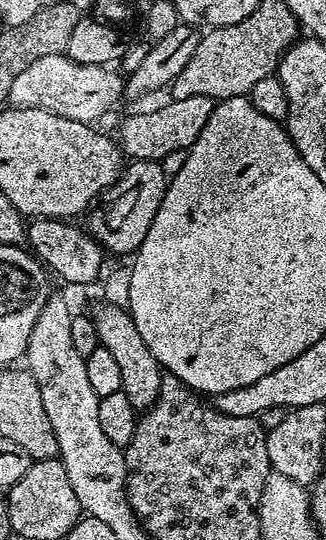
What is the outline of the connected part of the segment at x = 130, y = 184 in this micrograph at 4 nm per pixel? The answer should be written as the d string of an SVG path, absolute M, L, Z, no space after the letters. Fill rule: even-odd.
M129 160L116 178L116 184L111 190L112 197L105 196L97 200L87 210L87 232L95 237L97 243L109 254L135 254L142 239L146 239L146 231L150 231L150 223L154 223L154 215L158 215L158 207L168 190L169 178L166 173L164 177L164 167L158 161Z

